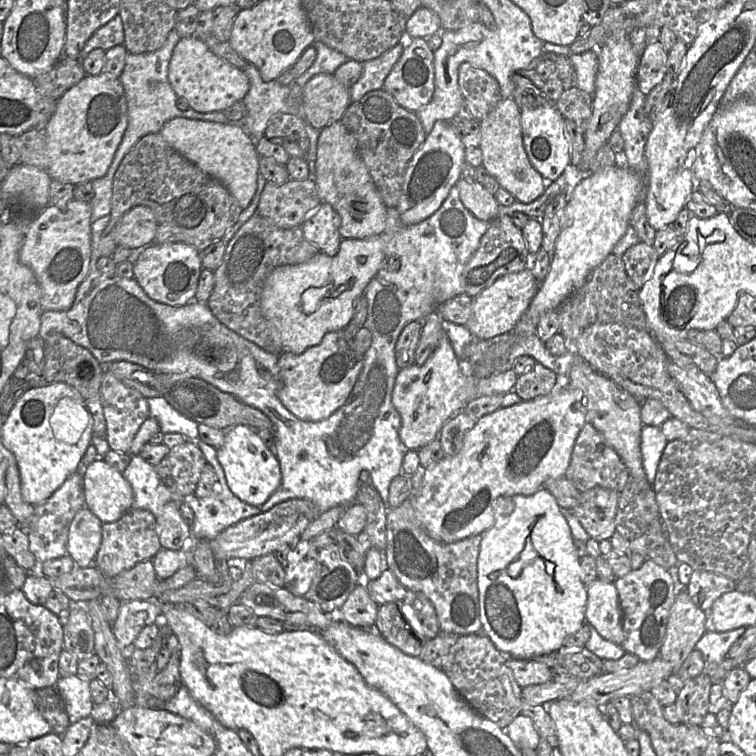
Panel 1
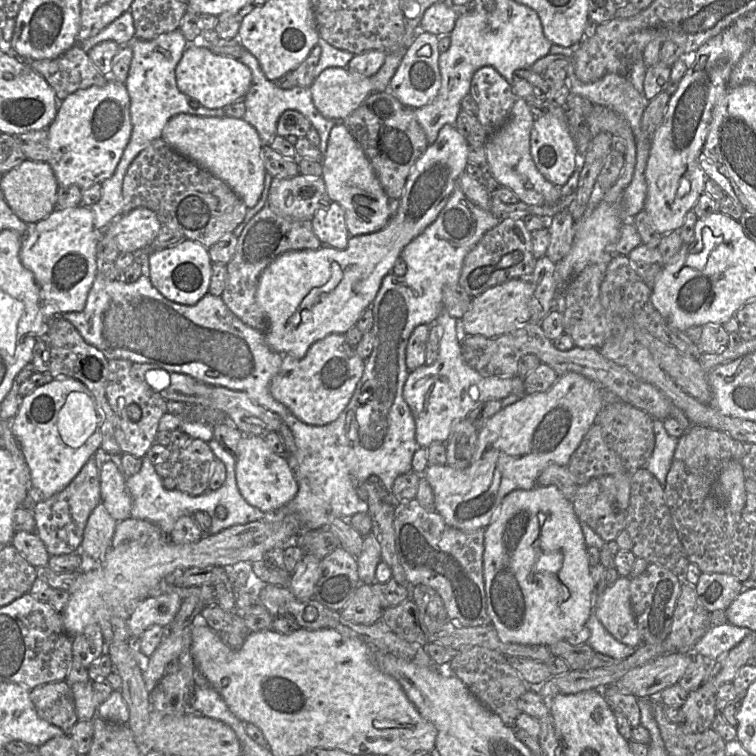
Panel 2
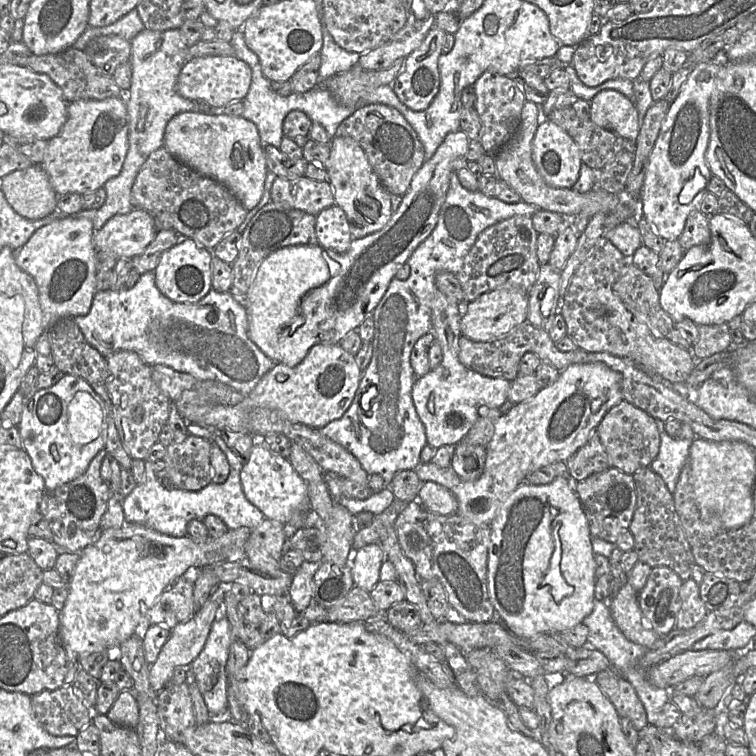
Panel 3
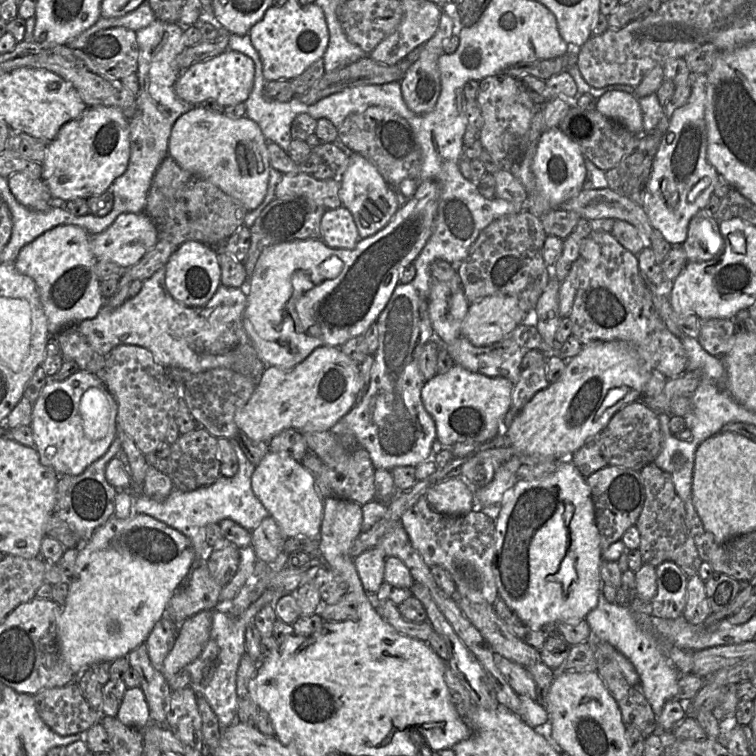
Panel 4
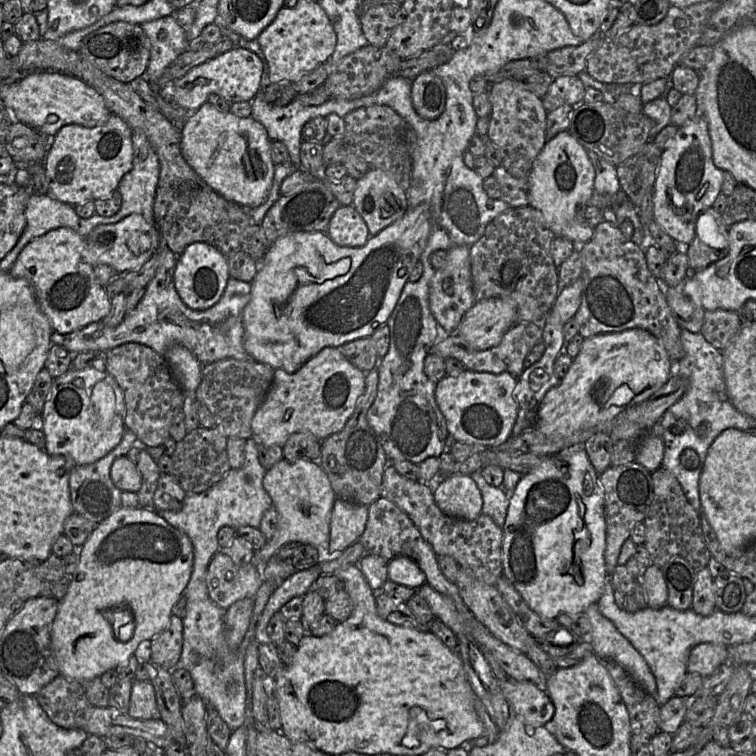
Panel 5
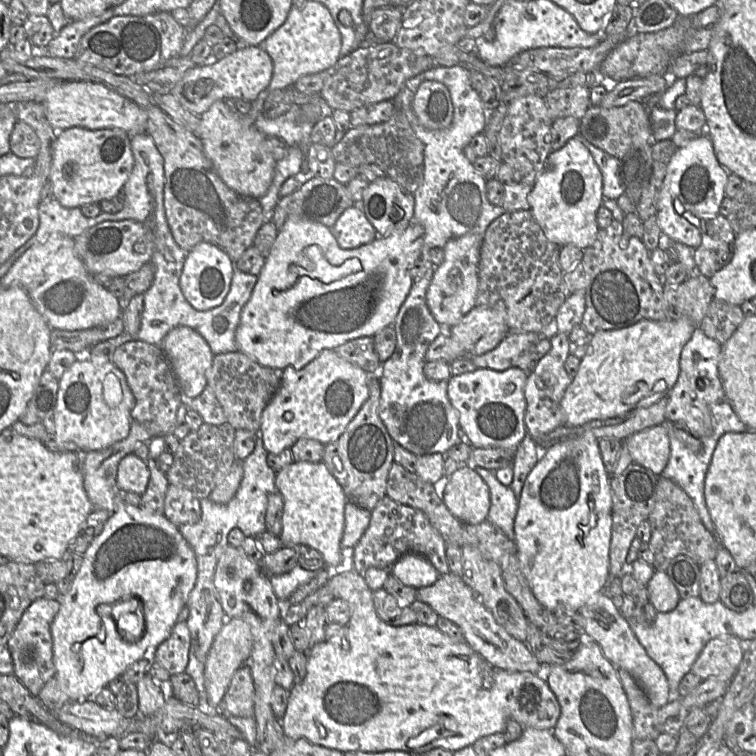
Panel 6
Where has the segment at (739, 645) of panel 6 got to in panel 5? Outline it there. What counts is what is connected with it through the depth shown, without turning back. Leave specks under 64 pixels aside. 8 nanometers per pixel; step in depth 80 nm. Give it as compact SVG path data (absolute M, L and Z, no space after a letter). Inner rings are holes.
M713 643L699 644L690 651L687 672L697 673L705 678L727 663L727 658L727 646Z

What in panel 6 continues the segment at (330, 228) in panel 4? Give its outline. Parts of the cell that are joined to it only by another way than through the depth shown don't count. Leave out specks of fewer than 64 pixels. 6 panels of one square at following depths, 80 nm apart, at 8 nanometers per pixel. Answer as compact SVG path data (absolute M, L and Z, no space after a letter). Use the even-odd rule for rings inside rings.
M352 206L337 219L333 233L343 249L356 249L374 241L378 234L364 212Z

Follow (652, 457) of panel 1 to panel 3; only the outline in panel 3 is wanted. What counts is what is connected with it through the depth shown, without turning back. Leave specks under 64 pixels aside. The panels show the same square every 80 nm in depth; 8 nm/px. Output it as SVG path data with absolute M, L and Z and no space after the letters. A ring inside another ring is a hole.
M655 419L660 435L660 448L649 467L662 477L671 493L675 491L681 470L689 462L694 439L673 438L663 433L663 423Z

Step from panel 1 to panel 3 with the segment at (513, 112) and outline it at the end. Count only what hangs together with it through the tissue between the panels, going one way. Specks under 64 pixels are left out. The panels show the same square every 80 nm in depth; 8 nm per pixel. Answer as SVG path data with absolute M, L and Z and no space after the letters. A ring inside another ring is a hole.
M528 100L525 102L521 112L520 125L516 133L495 154L497 177L511 186L521 196L523 201L542 210L549 210L569 216L585 214L588 217L592 217L599 212L608 214L617 210L620 206L631 206L635 210L631 217L635 218L636 222L644 217L642 202L629 195L626 188L621 193L610 193L601 188L593 188L590 191L580 193L572 188L553 187L545 182L532 158L532 141L539 123L545 119L543 118L545 114L541 107L543 109L543 105L537 105Z

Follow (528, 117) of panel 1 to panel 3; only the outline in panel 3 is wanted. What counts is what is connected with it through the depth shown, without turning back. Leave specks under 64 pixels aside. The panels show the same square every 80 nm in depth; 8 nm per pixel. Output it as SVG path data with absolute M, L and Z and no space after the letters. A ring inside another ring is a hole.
M546 118L539 123L532 141L532 158L545 182L557 188L572 188L581 169L580 150L575 141L553 121Z

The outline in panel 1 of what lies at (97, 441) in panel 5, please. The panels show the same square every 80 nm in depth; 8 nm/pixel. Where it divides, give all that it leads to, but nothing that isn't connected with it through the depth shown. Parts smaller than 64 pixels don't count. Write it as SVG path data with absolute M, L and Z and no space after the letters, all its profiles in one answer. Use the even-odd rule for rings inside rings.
M52 382L27 390L6 416L2 437L4 445L13 453L20 475L21 495L35 506L48 499L70 475L81 467L82 458L91 444L93 419L79 392L65 383Z

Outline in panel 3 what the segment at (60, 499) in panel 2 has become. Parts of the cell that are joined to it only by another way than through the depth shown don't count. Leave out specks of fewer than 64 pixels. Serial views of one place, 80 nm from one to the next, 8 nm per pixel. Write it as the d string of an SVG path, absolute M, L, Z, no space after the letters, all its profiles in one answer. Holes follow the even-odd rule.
M101 450L93 458L84 474L54 491L45 492L40 502L38 511L49 523L53 533L51 542L60 551L79 553L100 533L101 518L113 495L109 485L101 477L101 465L106 455L107 452Z

